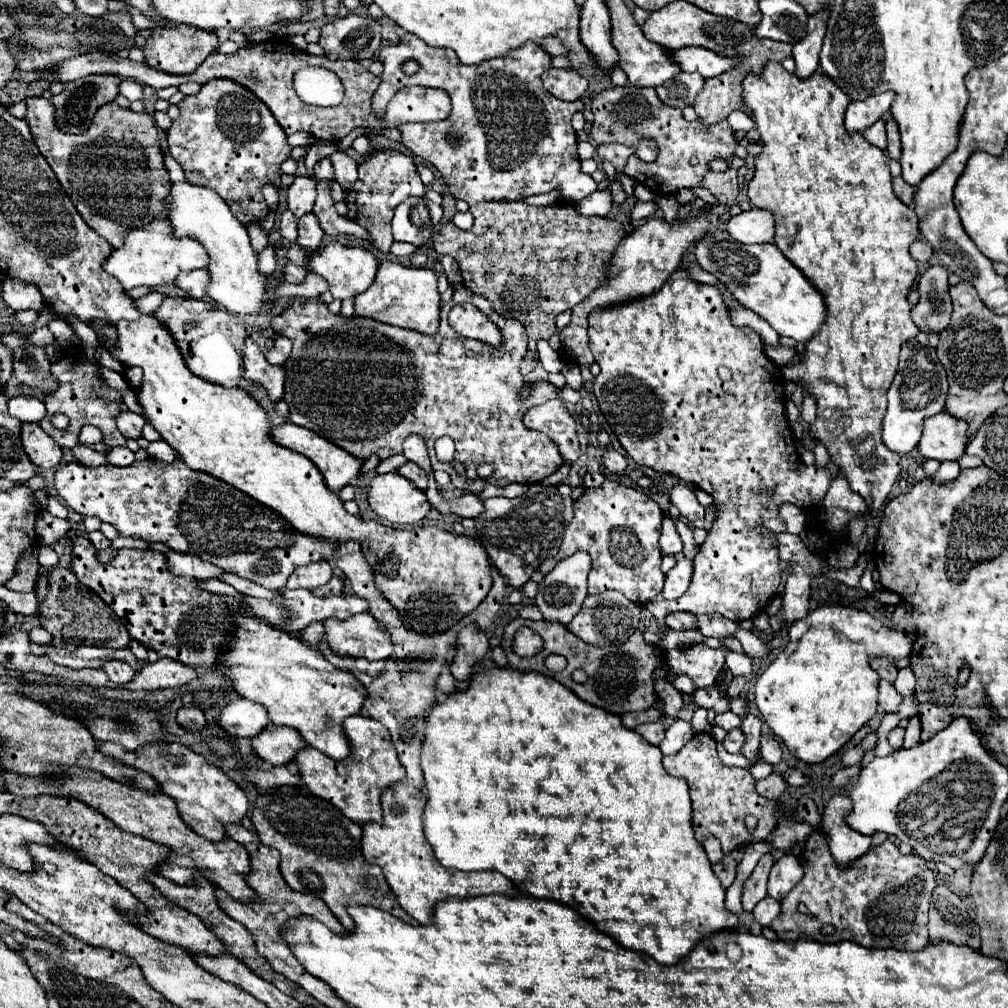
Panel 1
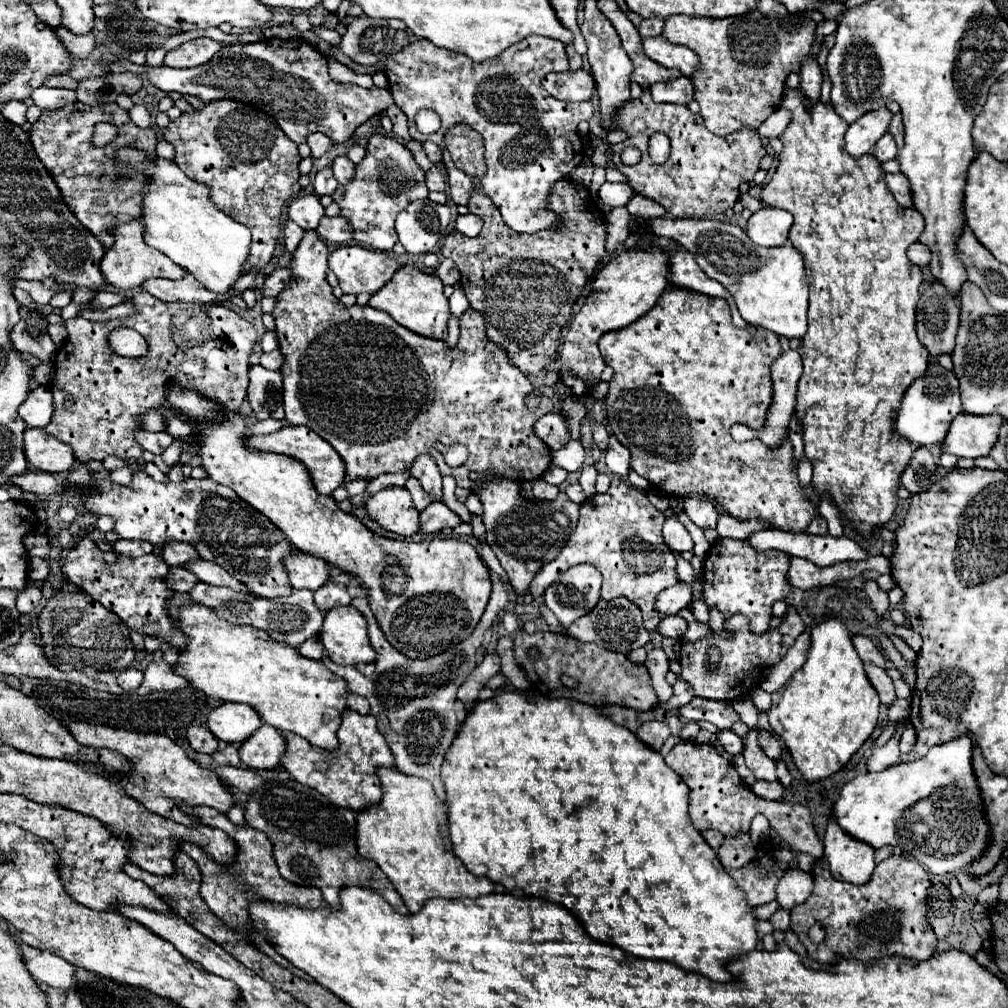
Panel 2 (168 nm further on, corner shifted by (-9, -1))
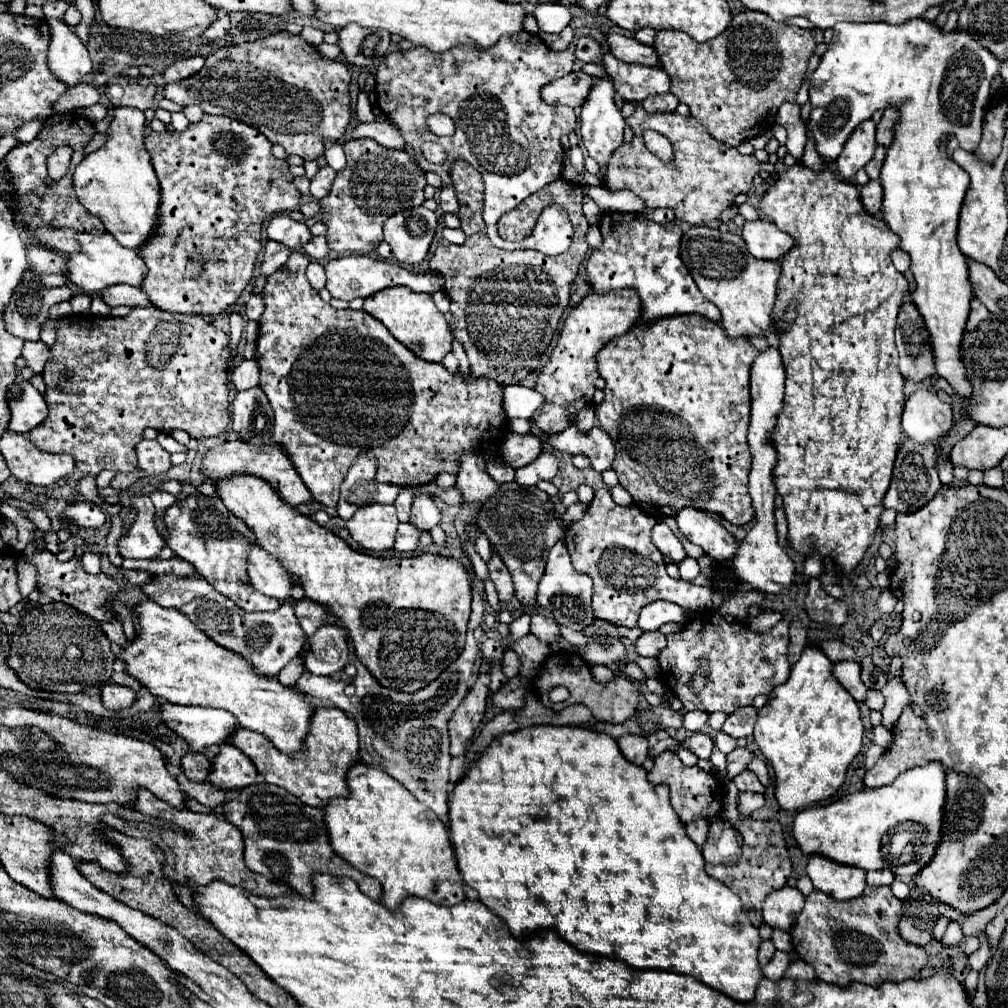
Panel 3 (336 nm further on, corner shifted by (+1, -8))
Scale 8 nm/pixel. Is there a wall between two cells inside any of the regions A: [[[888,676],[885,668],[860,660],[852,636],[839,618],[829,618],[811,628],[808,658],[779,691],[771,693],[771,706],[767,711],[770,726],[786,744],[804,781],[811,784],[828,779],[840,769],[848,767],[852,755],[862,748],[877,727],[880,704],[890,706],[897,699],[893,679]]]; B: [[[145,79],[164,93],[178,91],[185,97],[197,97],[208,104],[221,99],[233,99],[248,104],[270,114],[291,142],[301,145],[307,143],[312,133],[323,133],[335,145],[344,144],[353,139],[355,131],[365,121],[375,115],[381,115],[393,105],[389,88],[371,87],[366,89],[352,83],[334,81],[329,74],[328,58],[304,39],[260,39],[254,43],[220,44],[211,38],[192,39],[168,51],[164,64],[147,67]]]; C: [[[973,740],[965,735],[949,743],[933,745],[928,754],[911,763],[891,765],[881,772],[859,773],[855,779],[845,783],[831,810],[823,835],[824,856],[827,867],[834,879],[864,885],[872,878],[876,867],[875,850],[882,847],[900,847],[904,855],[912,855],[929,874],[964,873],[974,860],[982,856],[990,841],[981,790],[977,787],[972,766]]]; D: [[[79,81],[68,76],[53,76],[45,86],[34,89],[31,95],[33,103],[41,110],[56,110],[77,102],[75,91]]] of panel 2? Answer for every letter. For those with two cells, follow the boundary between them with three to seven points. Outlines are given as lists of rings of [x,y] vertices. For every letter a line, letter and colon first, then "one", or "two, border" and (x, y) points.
A: two, border (863, 663), (863, 673), (875, 691), (880, 703)
B: two, border (223, 44), (209, 61), (197, 66), (175, 68), (162, 64)
C: two, border (831, 816), (847, 834), (857, 840), (866, 842), (874, 850)
D: two, border (45, 86), (64, 87), (74, 92)

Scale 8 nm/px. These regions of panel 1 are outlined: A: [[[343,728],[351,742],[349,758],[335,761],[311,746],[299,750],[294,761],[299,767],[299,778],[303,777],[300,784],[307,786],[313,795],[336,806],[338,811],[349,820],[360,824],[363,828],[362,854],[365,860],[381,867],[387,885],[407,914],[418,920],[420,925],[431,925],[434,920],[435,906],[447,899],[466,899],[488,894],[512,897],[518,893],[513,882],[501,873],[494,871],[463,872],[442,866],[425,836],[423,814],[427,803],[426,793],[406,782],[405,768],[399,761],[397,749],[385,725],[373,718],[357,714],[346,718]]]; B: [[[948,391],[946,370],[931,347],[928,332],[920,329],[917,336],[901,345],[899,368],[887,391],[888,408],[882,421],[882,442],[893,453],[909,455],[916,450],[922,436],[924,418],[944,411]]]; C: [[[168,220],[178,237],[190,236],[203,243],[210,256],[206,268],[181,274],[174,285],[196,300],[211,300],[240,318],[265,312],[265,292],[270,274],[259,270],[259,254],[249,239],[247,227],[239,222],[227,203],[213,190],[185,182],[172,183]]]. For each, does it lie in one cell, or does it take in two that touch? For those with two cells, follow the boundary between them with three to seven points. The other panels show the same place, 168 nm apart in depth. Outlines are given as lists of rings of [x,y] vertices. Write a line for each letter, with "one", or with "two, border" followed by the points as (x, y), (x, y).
A: two, border (405, 781), (396, 781), (382, 792), (382, 819), (361, 826)
B: one
C: two, border (206, 268), (211, 278), (205, 291), (207, 298)

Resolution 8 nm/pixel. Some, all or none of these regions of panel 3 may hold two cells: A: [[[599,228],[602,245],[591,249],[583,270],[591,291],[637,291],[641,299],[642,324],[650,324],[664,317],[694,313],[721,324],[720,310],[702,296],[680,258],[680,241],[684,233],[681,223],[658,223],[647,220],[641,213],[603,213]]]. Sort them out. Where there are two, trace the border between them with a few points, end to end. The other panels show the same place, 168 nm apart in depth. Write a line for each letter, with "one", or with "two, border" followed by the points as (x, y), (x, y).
A: one

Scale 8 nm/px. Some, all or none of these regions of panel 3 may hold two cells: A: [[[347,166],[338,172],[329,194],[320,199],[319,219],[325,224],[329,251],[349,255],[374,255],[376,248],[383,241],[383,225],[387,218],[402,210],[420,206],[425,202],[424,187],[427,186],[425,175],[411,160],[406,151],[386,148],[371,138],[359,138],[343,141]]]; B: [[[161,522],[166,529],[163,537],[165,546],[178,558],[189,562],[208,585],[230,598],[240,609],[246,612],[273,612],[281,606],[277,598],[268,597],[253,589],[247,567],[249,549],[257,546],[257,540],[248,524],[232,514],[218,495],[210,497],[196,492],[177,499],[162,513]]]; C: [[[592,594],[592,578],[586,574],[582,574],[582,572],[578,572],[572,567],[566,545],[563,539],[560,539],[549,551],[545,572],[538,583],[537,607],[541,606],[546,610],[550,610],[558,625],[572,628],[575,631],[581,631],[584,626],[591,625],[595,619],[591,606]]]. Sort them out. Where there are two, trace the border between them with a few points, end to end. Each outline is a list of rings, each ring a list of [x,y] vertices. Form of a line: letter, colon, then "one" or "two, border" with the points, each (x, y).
A: one
B: one
C: one

